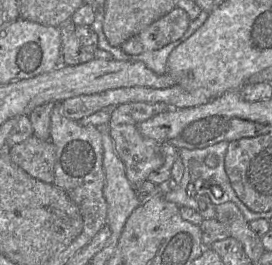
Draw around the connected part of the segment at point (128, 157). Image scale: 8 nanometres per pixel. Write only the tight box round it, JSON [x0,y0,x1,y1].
[105,102,171,188]

